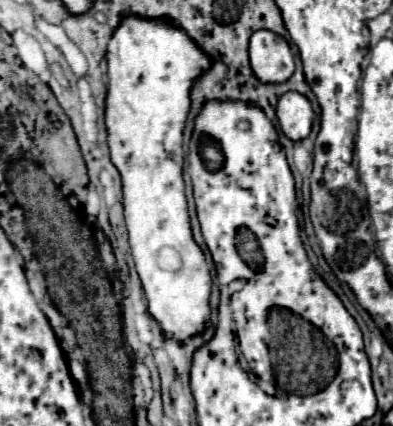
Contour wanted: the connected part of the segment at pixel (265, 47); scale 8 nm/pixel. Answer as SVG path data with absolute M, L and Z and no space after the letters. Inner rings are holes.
M270 30L254 32L250 38L250 66L262 84L286 82L294 74L288 42Z

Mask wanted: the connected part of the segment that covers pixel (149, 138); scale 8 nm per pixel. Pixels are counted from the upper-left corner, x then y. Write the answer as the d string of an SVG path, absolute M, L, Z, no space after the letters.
M128 14L114 30L108 48L108 88L106 88L106 130L112 164L118 168L124 184L124 210L126 226L130 234L130 248L136 264L136 272L142 280L148 310L160 324L164 334L172 334L176 342L186 342L196 334L202 334L210 326L210 290L212 276L200 246L192 238L190 218L184 196L182 180L182 132L186 116L190 112L190 90L194 82L210 68L210 56L198 50L198 44L176 26L170 26L166 18L138 18Z

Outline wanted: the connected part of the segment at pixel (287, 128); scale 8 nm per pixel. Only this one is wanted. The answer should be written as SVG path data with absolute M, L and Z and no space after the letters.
M286 92L276 106L276 118L290 140L304 140L310 134L314 112L306 96L298 92Z

